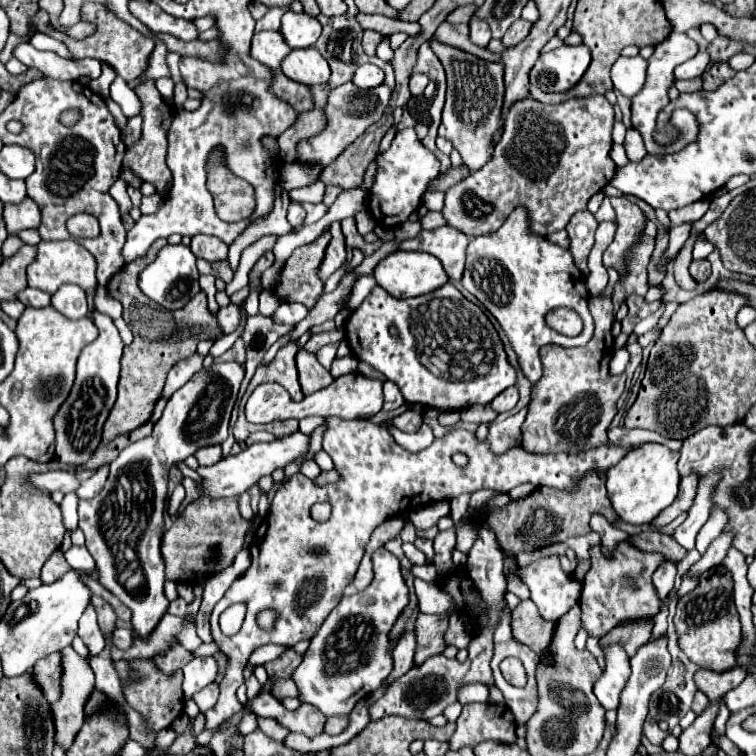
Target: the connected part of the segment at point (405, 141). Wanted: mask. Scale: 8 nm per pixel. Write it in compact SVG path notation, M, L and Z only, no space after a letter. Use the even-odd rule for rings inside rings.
M402 129L396 133L388 151L378 155L378 175L368 193L368 211L382 227L396 227L408 221L408 217L420 207L422 195L430 183L440 175L438 159L416 139L414 129Z

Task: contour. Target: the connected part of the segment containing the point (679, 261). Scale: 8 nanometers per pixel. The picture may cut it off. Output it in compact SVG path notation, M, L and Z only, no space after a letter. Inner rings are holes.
M692 229L692 231L690 231L690 237L688 237L686 243L682 245L678 257L674 259L674 279L676 279L678 287L684 289L684 291L696 289L696 281L690 277L688 265L690 265L690 261L692 261L692 245L694 245L694 241L696 241L698 237L700 237L700 231L694 231L694 229Z

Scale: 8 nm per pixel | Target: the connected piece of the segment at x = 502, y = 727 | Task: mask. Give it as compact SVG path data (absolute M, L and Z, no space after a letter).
M468 703L458 717L458 729L454 731L450 745L452 749L460 749L476 747L482 741L514 743L514 731L514 715L510 715L510 709L506 705Z

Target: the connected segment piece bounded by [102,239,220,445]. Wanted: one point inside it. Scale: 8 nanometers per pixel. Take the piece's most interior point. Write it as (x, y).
(162, 337)

